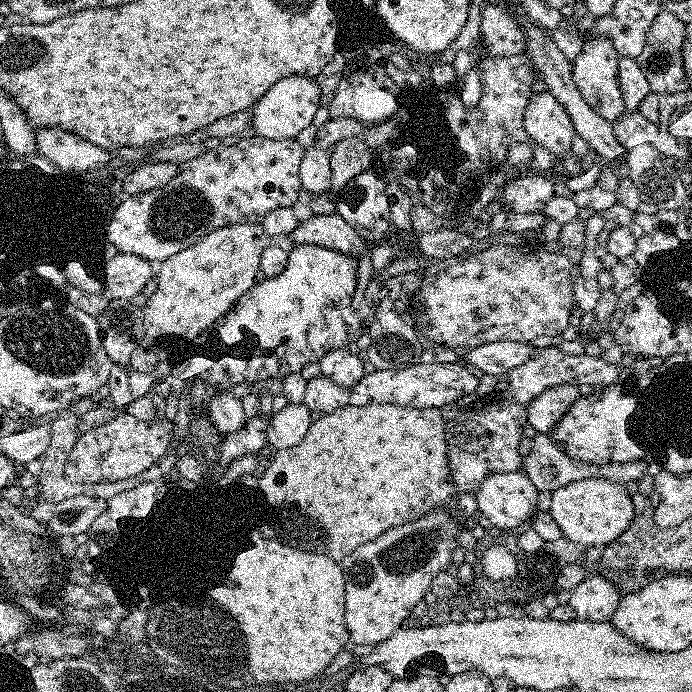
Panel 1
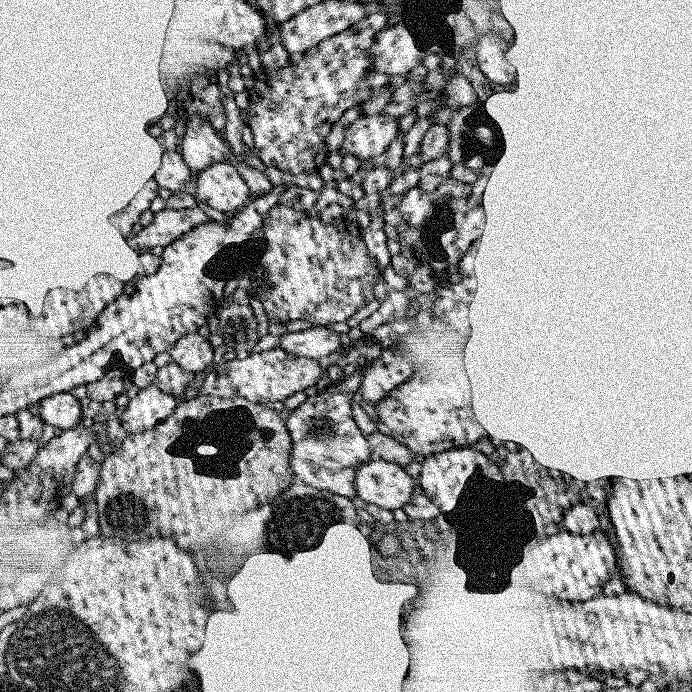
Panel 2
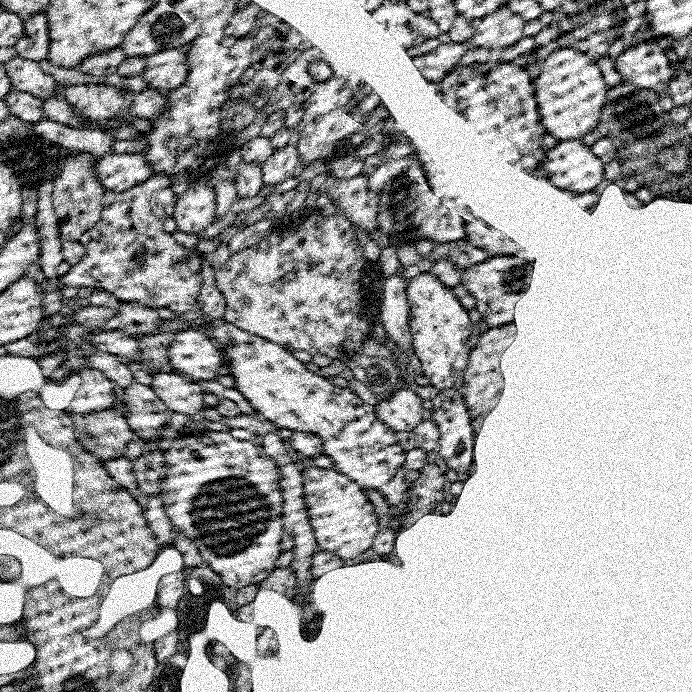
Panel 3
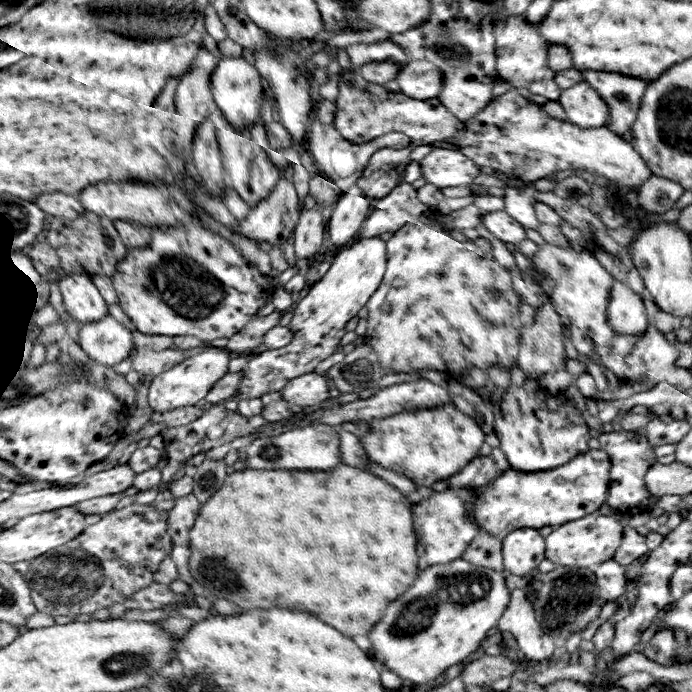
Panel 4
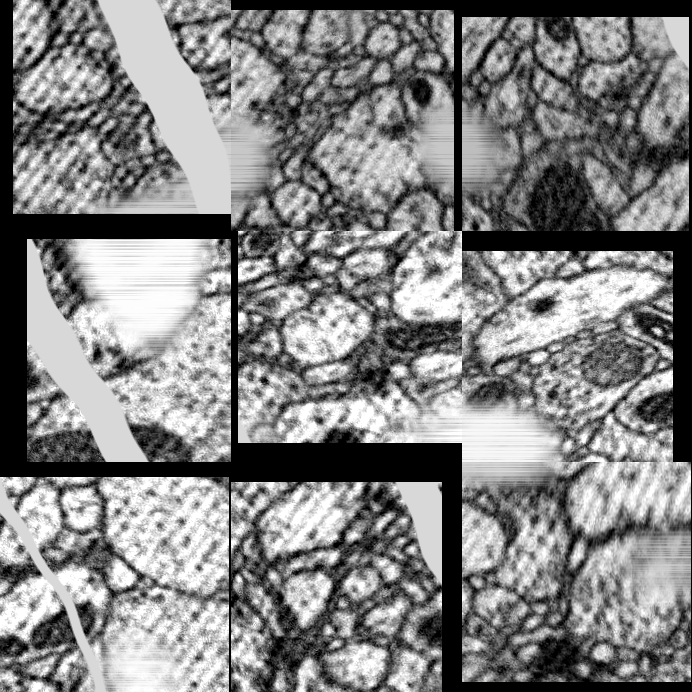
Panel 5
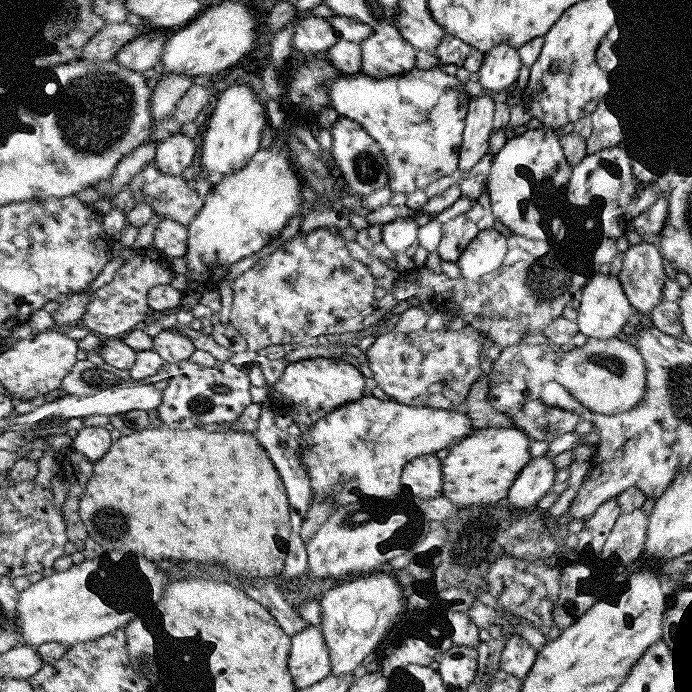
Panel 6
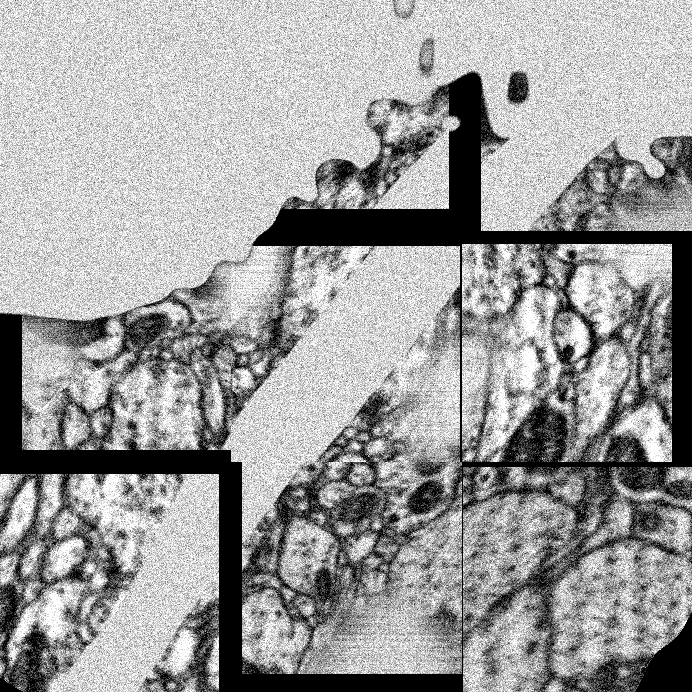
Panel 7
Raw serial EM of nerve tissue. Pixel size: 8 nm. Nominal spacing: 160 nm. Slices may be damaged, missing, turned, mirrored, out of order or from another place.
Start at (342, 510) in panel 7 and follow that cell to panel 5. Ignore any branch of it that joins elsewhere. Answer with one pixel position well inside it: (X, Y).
(272, 304)

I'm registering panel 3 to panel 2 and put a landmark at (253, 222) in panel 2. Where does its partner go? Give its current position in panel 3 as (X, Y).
(248, 342)

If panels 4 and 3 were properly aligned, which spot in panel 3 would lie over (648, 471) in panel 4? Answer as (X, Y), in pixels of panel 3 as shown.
(485, 33)

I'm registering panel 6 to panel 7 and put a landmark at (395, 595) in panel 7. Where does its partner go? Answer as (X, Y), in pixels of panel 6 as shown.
(98, 464)

